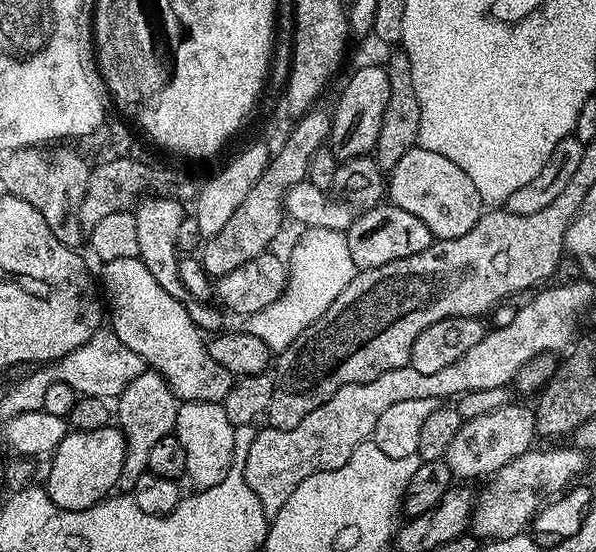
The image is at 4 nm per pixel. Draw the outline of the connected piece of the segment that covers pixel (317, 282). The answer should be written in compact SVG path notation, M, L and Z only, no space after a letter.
M314 228L303 234L288 257L288 284L280 299L245 318L245 332L264 339L271 351L287 349L309 325L316 323L358 272L343 230Z

